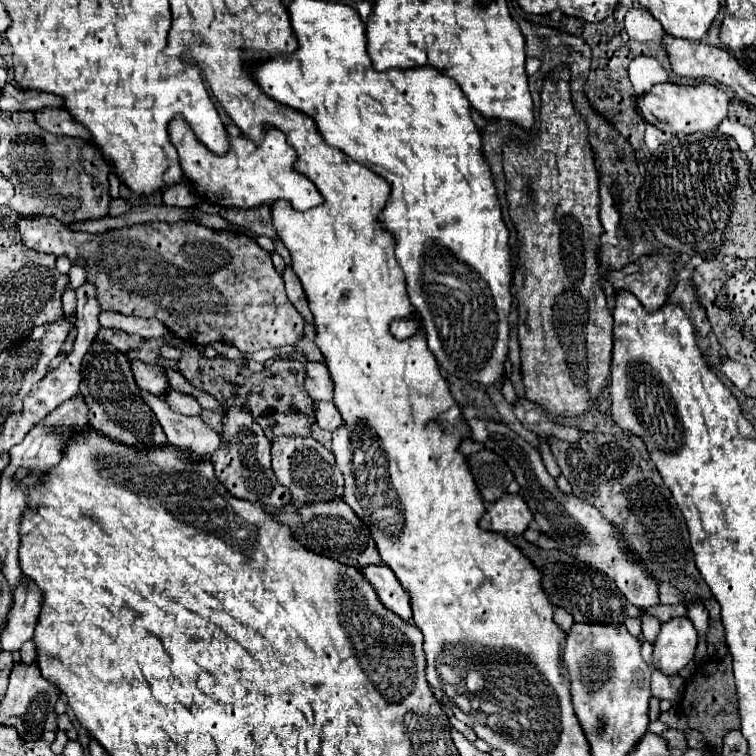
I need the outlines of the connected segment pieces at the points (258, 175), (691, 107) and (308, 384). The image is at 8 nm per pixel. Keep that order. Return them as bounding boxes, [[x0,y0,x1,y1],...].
[[169,118,323,212],[635,82,729,134],[305,362,333,400]]

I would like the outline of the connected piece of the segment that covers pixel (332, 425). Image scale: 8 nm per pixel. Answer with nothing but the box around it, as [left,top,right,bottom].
[315,402,343,430]

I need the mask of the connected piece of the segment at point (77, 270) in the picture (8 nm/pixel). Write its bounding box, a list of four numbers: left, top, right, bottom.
[65,266,85,290]

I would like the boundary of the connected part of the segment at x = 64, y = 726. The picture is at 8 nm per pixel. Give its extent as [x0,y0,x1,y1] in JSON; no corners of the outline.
[57,714,77,740]

